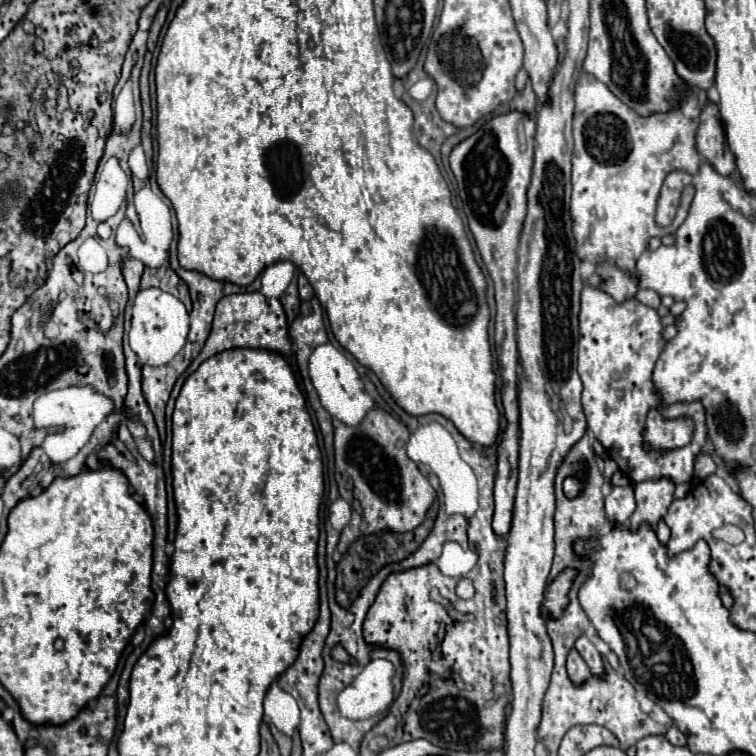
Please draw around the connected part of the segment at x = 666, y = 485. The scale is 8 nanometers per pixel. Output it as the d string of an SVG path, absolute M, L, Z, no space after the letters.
M666 478L648 480L634 484L634 492L638 506L630 516L630 530L638 530L642 524L648 524L652 530L656 530L656 524L664 518L672 502L674 484Z

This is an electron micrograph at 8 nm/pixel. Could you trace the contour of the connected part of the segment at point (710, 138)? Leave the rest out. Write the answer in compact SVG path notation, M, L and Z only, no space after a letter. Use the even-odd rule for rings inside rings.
M706 104L700 116L700 128L696 132L696 150L704 162L708 162L718 174L732 176L736 172L736 162L728 150L724 128L716 104Z

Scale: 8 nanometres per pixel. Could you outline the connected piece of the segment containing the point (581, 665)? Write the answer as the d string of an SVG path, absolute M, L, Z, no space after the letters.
M572 650L572 652L568 654L566 668L568 668L568 678L570 678L570 682L576 684L576 686L582 686L582 684L592 676L590 670L588 670L588 666L586 666L586 662L582 660L582 656L580 656L576 650Z

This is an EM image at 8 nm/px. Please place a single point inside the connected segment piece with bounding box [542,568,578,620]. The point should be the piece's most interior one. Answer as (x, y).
(556, 599)

